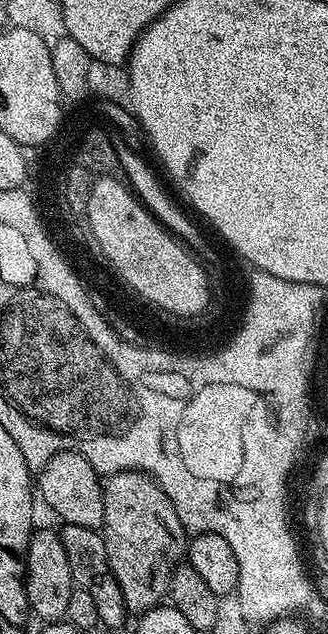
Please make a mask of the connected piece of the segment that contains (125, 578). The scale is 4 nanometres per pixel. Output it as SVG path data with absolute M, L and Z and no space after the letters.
M143 469L115 471L102 483L104 489L104 526L102 534L106 545L106 557L122 589L124 603L129 612L143 613L151 607L161 606L162 600L169 594L173 572L181 566L186 555L186 532L170 497L162 490L156 480Z

